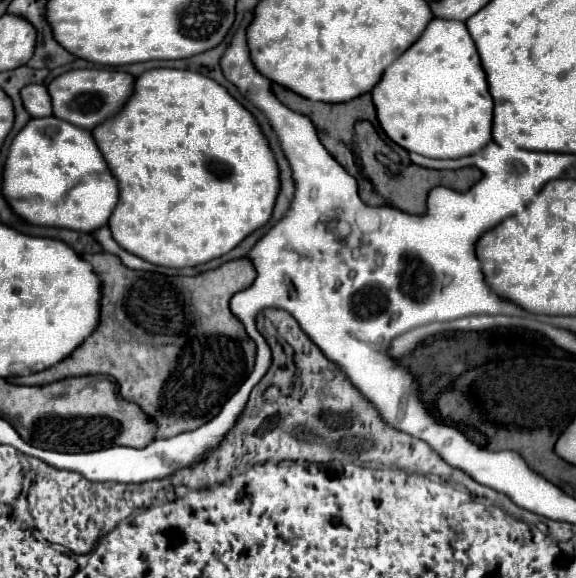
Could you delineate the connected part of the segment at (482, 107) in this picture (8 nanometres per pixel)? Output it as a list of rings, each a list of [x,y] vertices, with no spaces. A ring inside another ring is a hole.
[[[433,18],[419,40],[415,40],[415,44],[409,46],[403,56],[397,56],[397,60],[385,68],[385,76],[381,76],[377,86],[373,86],[371,98],[381,128],[407,152],[417,152],[427,158],[461,158],[479,152],[491,142],[493,100],[465,22]]]

